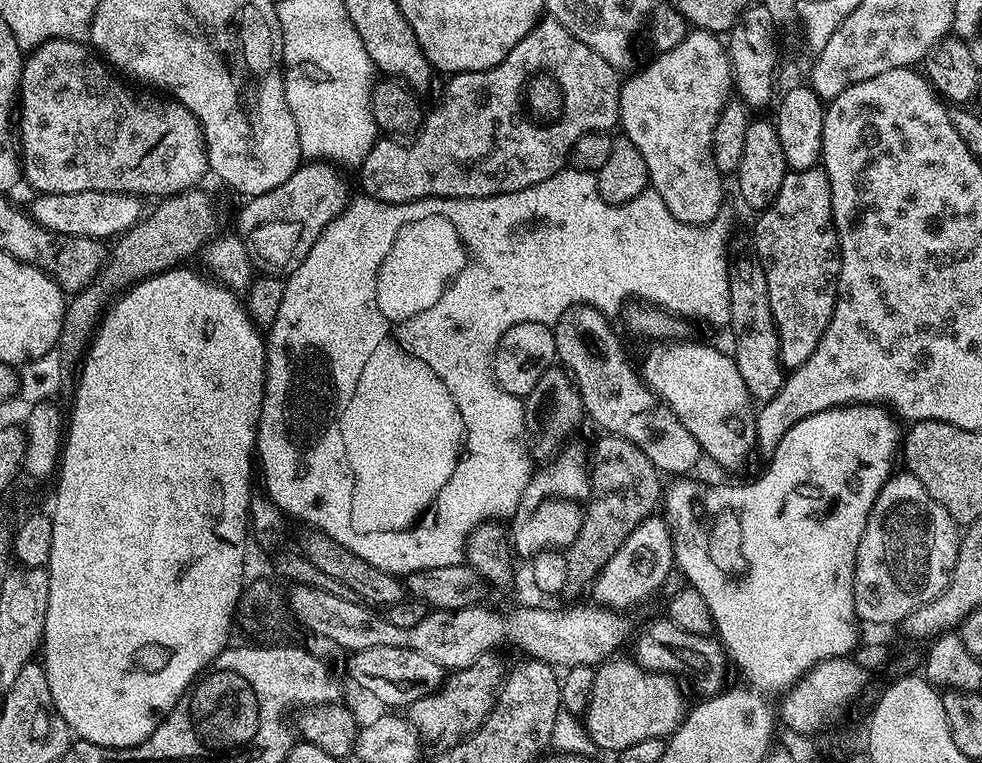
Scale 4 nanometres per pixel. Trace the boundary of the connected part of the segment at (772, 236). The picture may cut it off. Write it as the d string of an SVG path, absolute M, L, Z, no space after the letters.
M817 166L801 172L789 171L782 178L782 186L774 198L774 202L759 213L754 227L754 239L756 242L756 257L762 262L762 270L766 270L766 290L770 294L770 314L774 316L774 326L778 332L780 343L780 363L785 369L798 368L806 363L810 354L818 346L822 334L826 334L826 326L830 326L832 315L836 309L836 293L840 291L840 243L836 237L836 227L832 221L832 195L830 194L830 178L824 173L823 167Z

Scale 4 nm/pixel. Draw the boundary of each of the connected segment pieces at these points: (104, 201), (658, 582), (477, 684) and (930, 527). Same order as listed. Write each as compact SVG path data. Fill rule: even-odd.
M82 190L78 194L37 195L30 207L30 214L37 224L58 234L81 236L101 242L111 241L130 230L142 218L141 197L130 192L103 192L102 190Z
M650 515L630 532L622 546L614 552L613 558L595 575L593 603L609 611L626 612L653 592L657 593L674 567L671 527L661 515Z
M482 654L470 666L453 671L435 692L418 698L418 702L409 704L406 709L407 719L417 730L422 730L425 737L440 740L444 746L459 744L466 737L477 732L482 722L488 717L494 703L494 697L506 675L500 666L496 654ZM428 735L428 736L427 736Z
M907 470L897 471L889 476L870 510L862 542L858 542L854 574L854 606L857 617L868 624L899 625L911 612L941 596L952 580L961 539L962 532L956 521L950 518L950 514L946 514L942 506L938 506L938 502L934 502L934 498L930 498L926 486L922 486L918 478L914 478Z

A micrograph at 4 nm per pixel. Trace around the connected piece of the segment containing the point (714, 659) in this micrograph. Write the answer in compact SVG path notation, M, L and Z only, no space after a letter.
M667 618L650 621L637 634L634 660L647 672L657 672L663 676L675 678L685 685L688 683L697 692L697 697L700 698L719 696L721 692L725 691L726 683L724 684L724 675L727 674L728 668L730 672L730 661L724 651L724 645L720 643L719 639L712 636L703 636L702 634L686 634L686 630L680 629L679 626L674 626L674 622Z

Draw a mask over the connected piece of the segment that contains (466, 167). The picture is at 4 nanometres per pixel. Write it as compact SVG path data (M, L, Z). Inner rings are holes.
M545 15L498 66L485 72L455 73L440 101L427 109L420 131L407 142L400 138L377 139L370 154L358 165L363 195L383 204L413 204L430 196L447 200L490 198L546 182L569 163L574 142L582 134L617 127L622 76L616 72L606 58L574 38L562 22Z

